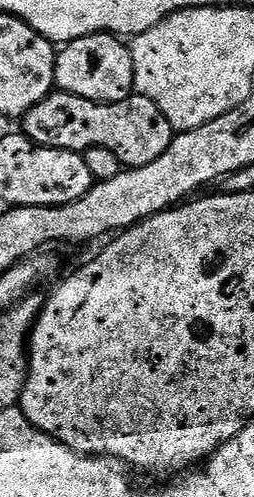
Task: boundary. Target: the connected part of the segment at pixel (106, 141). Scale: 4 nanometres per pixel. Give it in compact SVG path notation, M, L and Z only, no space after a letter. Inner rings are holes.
M52 92L23 115L21 125L22 133L39 146L76 152L103 148L111 152L123 168L153 164L153 160L169 148L173 137L169 120L165 120L161 108L137 93L120 102L94 102L81 96Z

